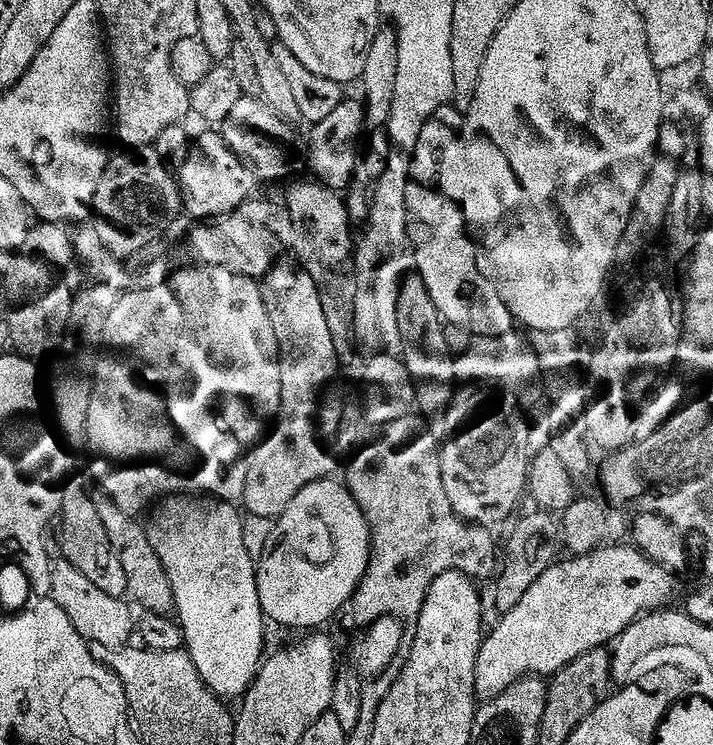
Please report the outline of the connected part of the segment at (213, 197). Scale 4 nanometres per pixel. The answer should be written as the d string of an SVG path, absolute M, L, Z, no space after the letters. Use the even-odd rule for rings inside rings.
M208 130L208 133L197 144L195 141L186 162L178 169L178 183L183 211L185 213L189 212L192 215L189 217L200 222L207 221L209 218L227 216L229 212L233 212L238 206L242 206L245 200L249 199L248 180L250 181L248 169L230 150L230 146L225 142L223 135L219 131Z

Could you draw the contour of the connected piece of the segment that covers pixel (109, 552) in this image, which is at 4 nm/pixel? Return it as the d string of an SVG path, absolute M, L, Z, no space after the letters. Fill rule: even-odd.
M65 483L64 497L60 507L58 525L59 555L74 565L98 590L106 590L106 594L123 597L128 590L126 570L122 570L122 562L118 562L118 554L114 554L114 546L110 546L110 538L106 538L106 526L102 526L102 518L98 515L98 506L92 501L93 493L87 492L80 484Z

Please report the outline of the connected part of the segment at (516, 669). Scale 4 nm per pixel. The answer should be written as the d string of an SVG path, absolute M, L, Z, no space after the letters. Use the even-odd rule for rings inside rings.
M635 546L628 548L603 548L576 554L573 560L561 559L526 590L522 602L514 610L499 617L500 625L483 637L476 663L476 699L492 700L514 682L528 677L551 678L561 672L574 658L604 648L623 634L628 627L645 613L664 610L676 596L677 577L667 573L662 566L649 560Z

